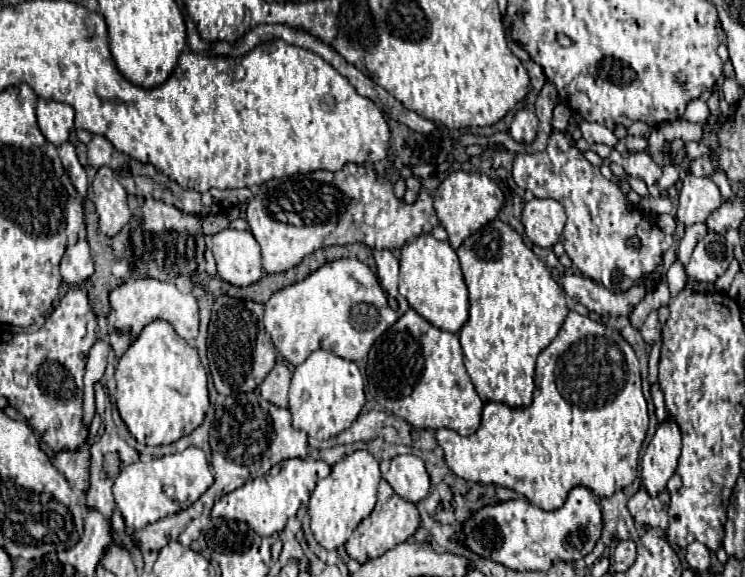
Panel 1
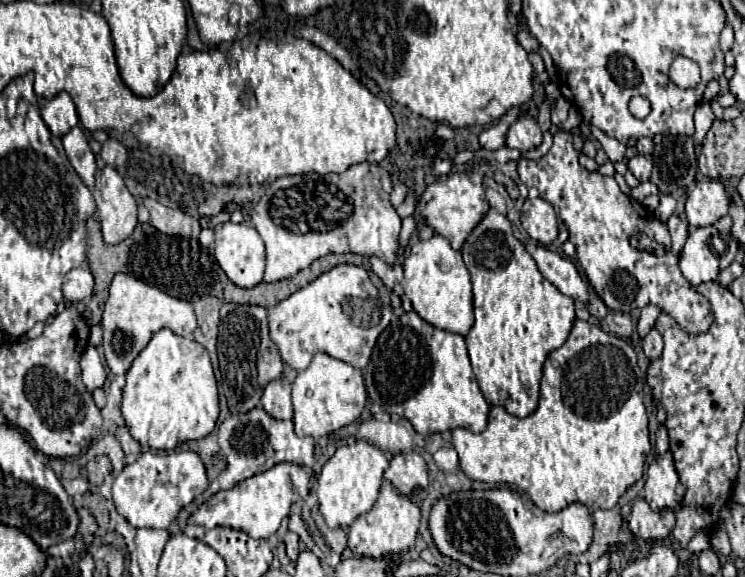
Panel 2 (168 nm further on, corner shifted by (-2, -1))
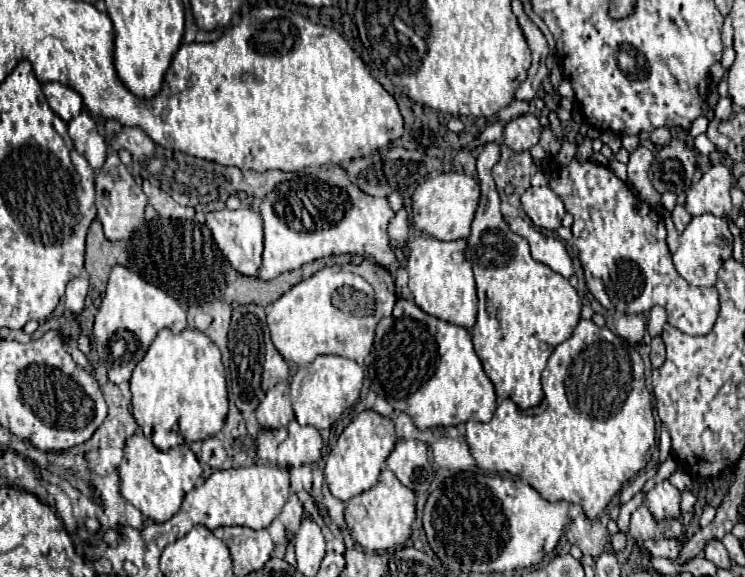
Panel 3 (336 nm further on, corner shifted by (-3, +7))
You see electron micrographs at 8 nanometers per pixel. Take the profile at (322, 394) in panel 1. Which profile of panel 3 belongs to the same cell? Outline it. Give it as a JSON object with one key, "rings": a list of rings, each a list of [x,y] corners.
{"rings":[[[318,355],[308,367],[298,369],[290,383],[292,409],[300,425],[312,425],[316,429],[328,429],[348,407],[356,403],[362,391],[364,369],[346,357]]]}

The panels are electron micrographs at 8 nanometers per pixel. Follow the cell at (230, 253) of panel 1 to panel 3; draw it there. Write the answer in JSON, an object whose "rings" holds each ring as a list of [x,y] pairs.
{"rings":[[[242,207],[236,211],[214,211],[206,215],[206,225],[212,231],[212,237],[224,257],[230,261],[230,265],[248,277],[256,277],[258,269],[262,265],[262,249],[264,249],[264,235],[262,235],[262,217],[250,207]]]}

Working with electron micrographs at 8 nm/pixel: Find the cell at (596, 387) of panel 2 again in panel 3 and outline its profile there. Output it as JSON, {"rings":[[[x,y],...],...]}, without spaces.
{"rings":[[[580,319],[572,337],[554,347],[542,373],[544,399],[536,409],[522,411],[504,399],[488,423],[466,423],[466,441],[476,465],[484,471],[510,473],[532,485],[546,501],[560,499],[582,505],[586,517],[598,519],[620,487],[646,467],[648,451],[656,445],[656,423],[650,393],[644,385],[644,365],[638,351],[608,327]]]}

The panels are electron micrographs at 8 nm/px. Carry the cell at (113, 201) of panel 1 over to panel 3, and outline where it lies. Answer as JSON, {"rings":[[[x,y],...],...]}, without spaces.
{"rings":[[[110,153],[102,169],[96,173],[96,207],[98,207],[98,219],[104,225],[104,235],[108,241],[128,239],[136,231],[136,227],[144,221],[146,195],[136,185],[132,173],[128,173],[118,153]]]}

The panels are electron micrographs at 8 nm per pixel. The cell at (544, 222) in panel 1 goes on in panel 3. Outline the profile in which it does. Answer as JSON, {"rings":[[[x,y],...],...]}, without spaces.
{"rings":[[[530,187],[522,195],[522,207],[534,227],[548,231],[556,231],[566,213],[560,197],[550,187]]]}

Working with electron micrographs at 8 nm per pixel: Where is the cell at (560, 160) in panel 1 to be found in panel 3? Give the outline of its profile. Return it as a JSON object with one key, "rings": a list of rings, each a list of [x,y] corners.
{"rings":[[[572,159],[568,165],[552,161],[544,167],[550,189],[562,199],[574,217],[572,243],[578,249],[588,289],[606,293],[616,311],[646,313],[652,305],[666,309],[668,323],[688,335],[712,331],[718,317],[718,293],[714,287],[696,287],[680,277],[666,245],[662,217],[640,201],[632,187],[620,181],[608,167]]]}

